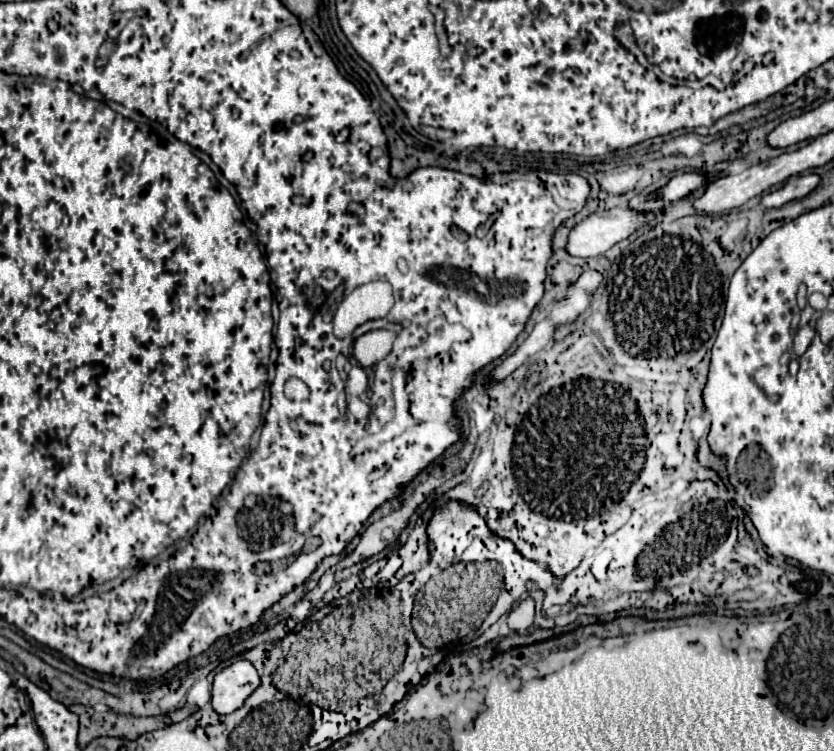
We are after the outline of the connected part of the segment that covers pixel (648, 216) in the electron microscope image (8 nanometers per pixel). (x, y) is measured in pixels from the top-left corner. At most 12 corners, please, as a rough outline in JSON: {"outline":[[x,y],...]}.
{"outline":[[628,206],[596,212],[576,224],[566,250],[592,258],[662,210]]}

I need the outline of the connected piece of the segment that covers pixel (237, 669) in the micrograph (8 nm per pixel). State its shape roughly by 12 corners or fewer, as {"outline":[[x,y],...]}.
{"outline":[[236,660],[214,678],[218,714],[242,708],[260,686],[256,668]]}

